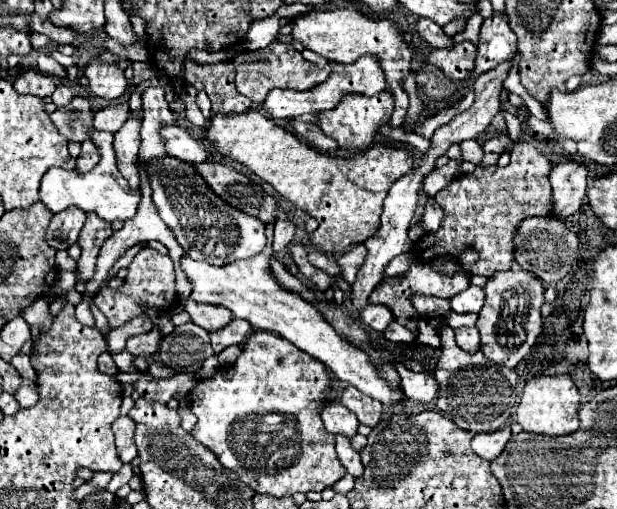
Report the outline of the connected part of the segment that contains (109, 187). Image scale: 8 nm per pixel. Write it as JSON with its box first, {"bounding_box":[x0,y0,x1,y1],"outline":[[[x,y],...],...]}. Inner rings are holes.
{"bounding_box":[41,129,141,223],"outline":[[[91,129],[89,139],[99,149],[101,163],[95,169],[91,169],[89,173],[51,167],[41,181],[41,203],[45,203],[53,213],[59,213],[65,207],[75,205],[75,207],[83,209],[85,213],[89,213],[89,211],[97,213],[101,219],[105,219],[109,223],[113,223],[117,219],[121,219],[121,221],[133,219],[137,213],[139,201],[141,201],[141,189],[135,189],[135,191],[129,189],[127,179],[119,173],[117,163],[115,163],[115,151],[113,151],[113,133]]]}

